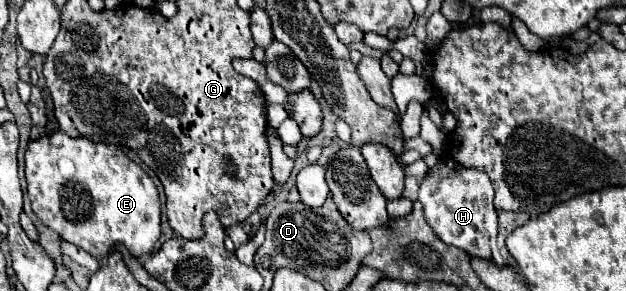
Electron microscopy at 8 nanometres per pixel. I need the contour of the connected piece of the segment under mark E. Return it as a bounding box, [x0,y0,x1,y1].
[25,132,161,262]

